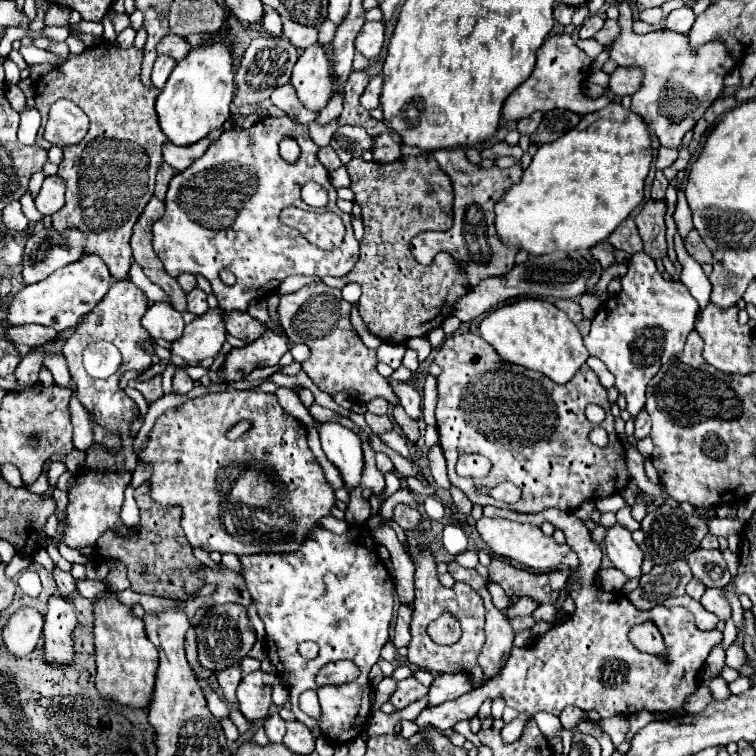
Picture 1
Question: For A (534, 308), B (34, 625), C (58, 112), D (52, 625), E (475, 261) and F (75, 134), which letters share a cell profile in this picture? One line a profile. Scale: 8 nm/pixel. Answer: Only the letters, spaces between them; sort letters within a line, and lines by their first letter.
A
B
C F
D
E

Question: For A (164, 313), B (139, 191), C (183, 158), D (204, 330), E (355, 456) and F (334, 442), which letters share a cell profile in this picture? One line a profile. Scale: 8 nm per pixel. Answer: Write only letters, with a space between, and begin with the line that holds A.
A
B
C
D
E F

